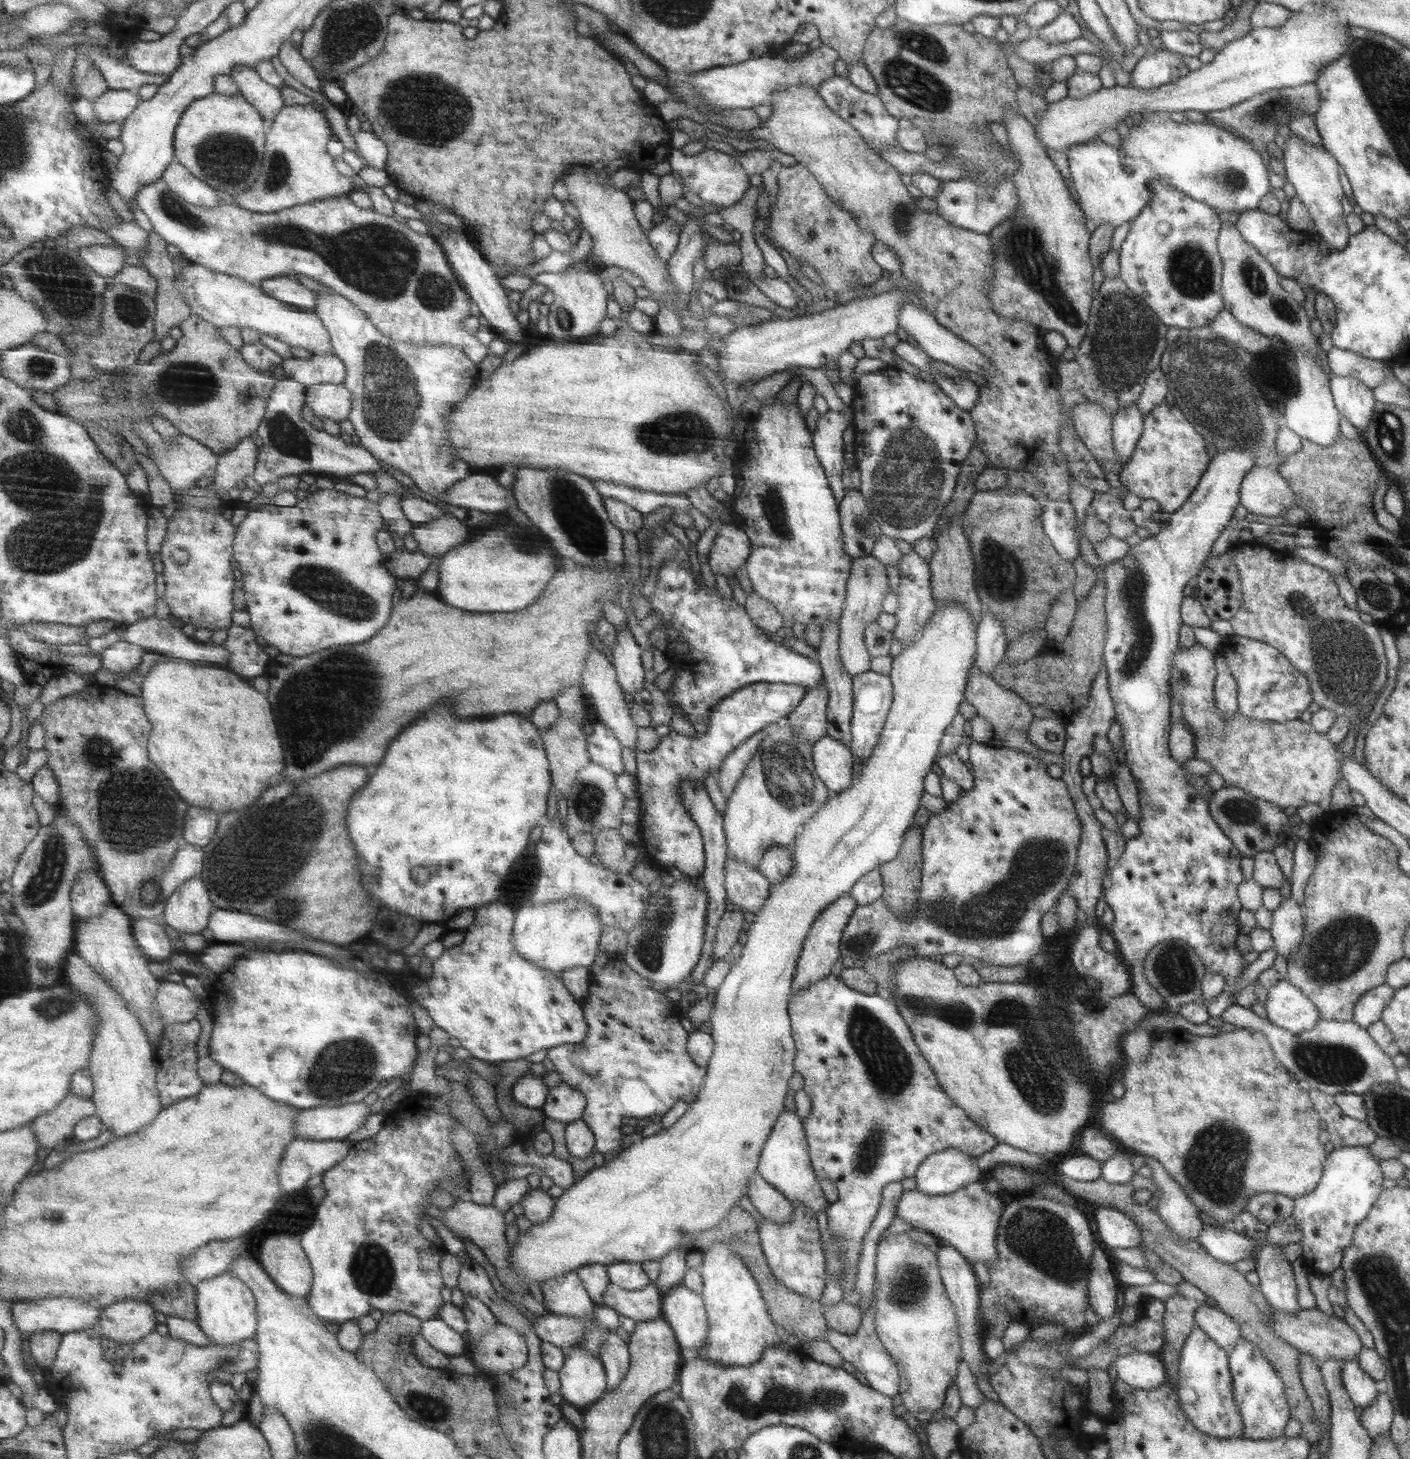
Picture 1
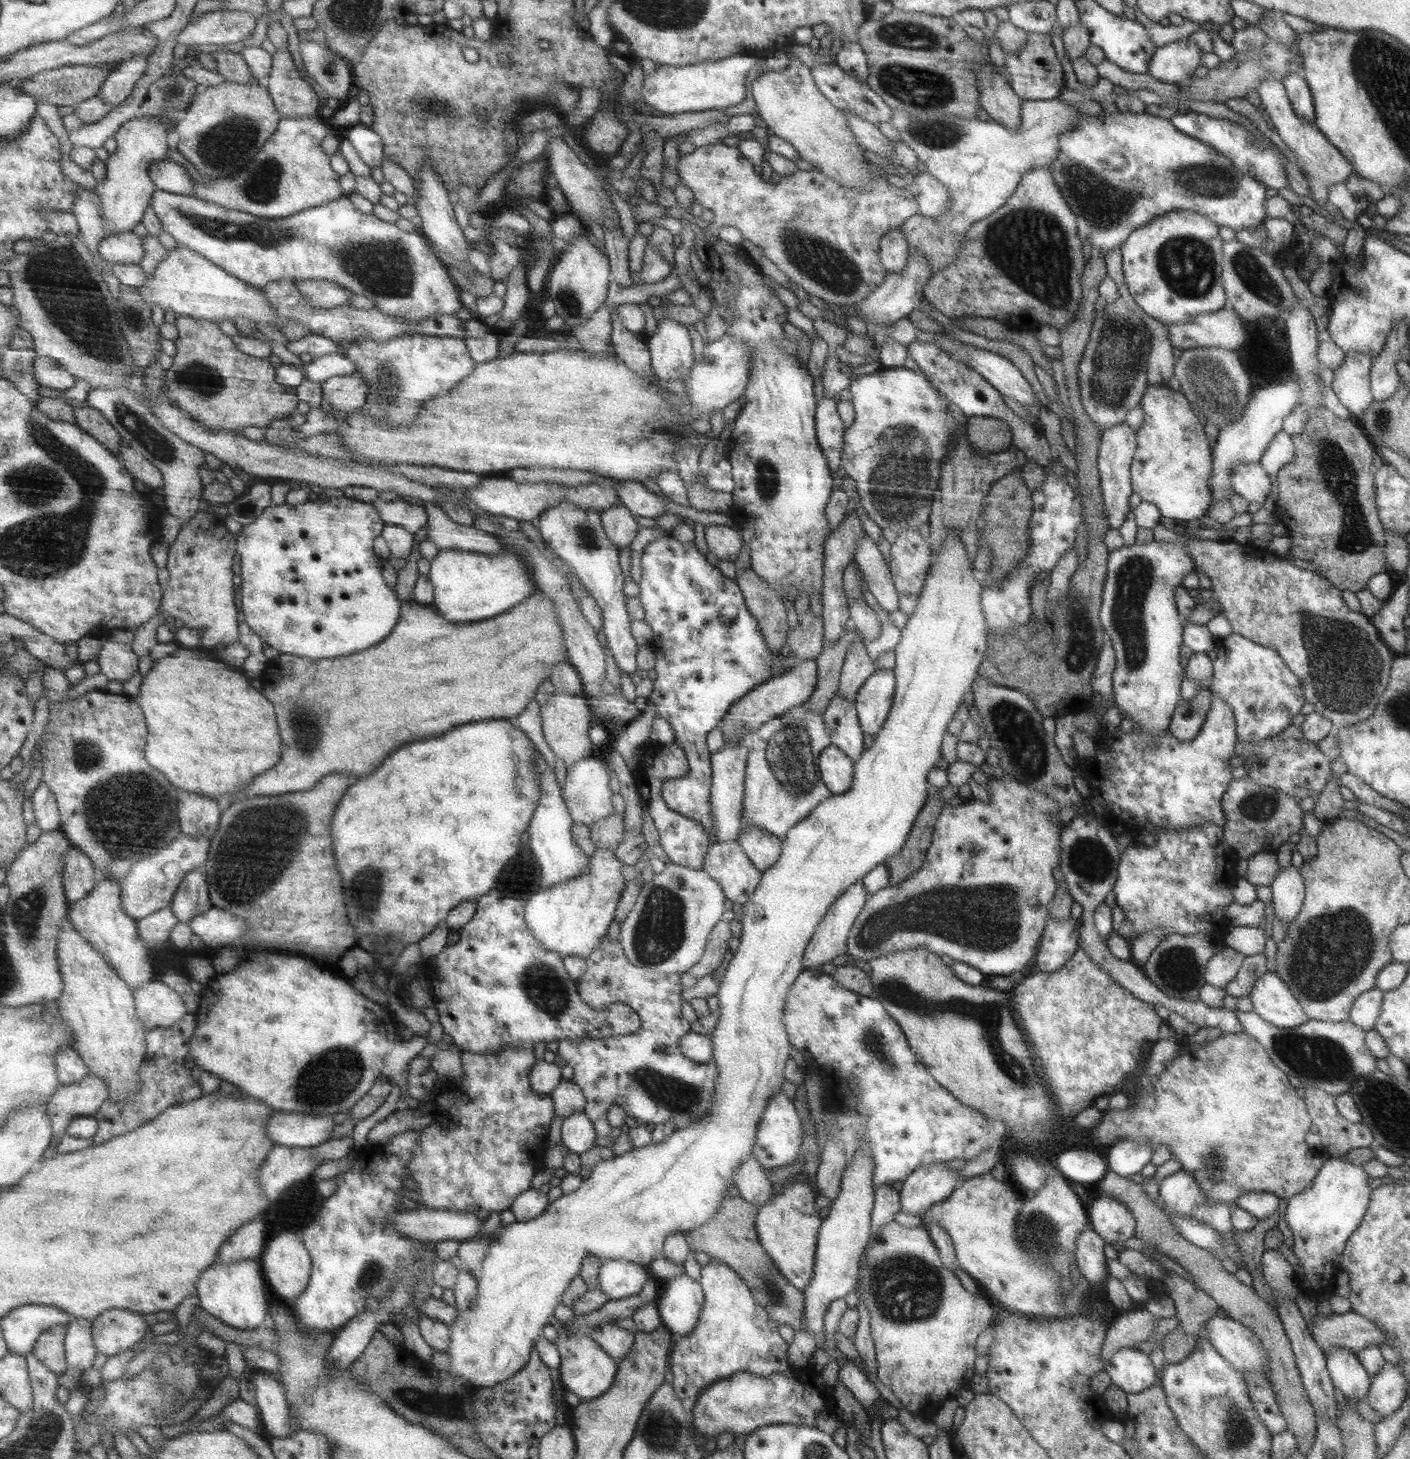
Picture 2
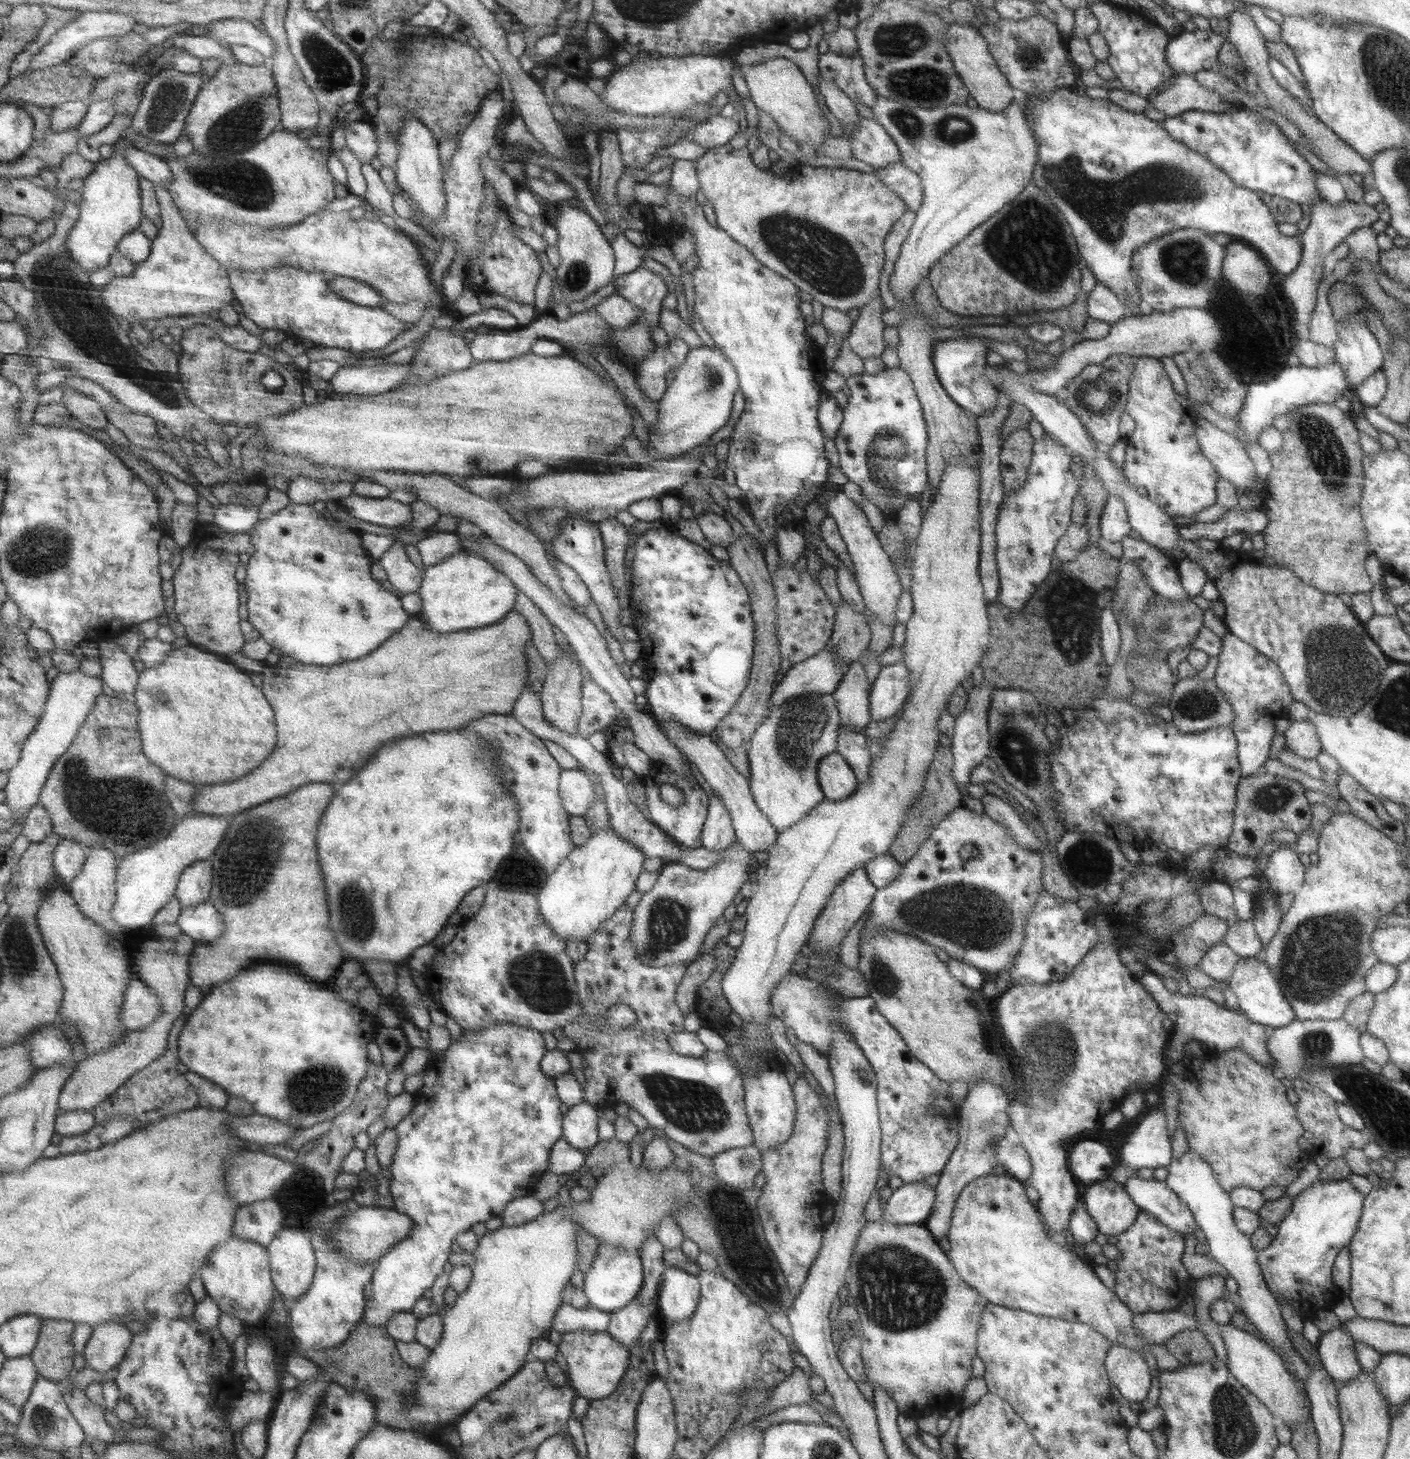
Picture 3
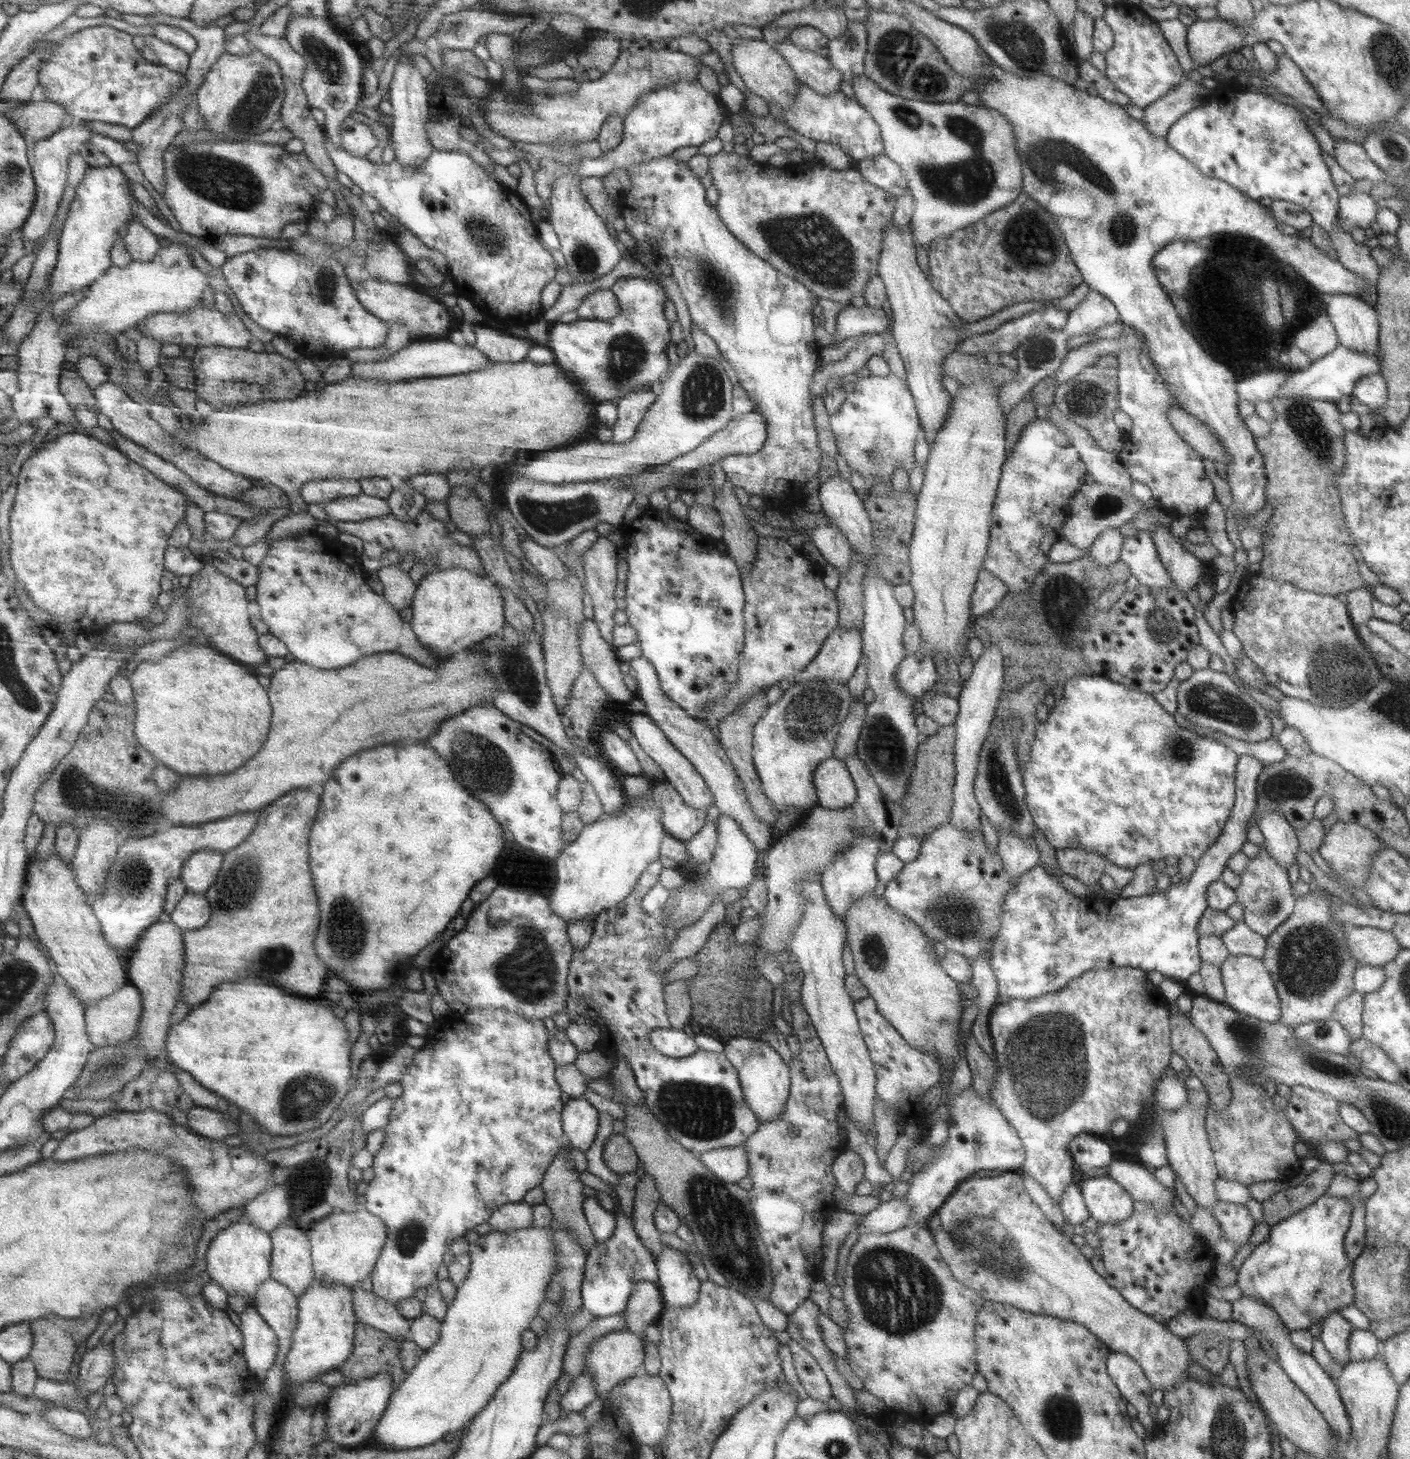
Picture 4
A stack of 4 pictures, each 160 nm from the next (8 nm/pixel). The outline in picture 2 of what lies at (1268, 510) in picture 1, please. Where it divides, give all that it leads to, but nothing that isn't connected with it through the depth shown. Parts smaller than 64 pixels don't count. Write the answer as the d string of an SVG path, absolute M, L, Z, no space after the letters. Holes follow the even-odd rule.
M1259 462L1237 464L1232 471L1231 483L1236 494L1258 504L1263 504L1272 490L1272 480Z

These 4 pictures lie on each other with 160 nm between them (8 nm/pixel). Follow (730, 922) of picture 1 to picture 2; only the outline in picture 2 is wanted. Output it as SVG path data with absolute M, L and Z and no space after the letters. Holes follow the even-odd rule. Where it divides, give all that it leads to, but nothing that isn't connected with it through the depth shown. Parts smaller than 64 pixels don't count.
M718 921L710 933L702 958L688 970L688 973L698 980L716 970L729 950L729 940L732 936L730 922Z

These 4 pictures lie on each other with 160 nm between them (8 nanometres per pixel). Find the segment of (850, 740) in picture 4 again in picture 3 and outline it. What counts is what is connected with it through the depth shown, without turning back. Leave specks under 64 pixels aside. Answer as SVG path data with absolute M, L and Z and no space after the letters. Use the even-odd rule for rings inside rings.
M860 662L850 664L840 686L832 693L840 714L842 726L850 727L864 734L870 717L870 684Z

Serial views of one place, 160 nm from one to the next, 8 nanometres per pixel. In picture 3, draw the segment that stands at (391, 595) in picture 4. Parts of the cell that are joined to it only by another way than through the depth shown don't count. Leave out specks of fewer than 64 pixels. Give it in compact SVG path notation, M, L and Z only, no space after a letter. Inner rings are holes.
M394 541L379 561L392 586L398 589L398 596L402 597L411 592L418 592L421 588L424 570L409 557L404 542Z

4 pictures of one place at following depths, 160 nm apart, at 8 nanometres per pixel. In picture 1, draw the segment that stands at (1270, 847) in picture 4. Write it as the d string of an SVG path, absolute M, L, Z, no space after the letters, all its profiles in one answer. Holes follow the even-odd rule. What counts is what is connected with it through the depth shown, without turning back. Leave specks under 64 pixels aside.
M1283 898L1282 904L1274 910L1271 935L1273 946L1277 954L1282 954L1286 959L1295 954L1303 939L1305 917L1301 908L1292 899Z

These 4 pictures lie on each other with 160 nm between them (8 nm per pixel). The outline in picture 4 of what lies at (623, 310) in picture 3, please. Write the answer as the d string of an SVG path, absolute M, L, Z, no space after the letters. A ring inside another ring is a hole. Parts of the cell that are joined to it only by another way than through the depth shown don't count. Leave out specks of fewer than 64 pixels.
M598 288L578 306L580 319L606 321L616 318L620 312L617 297L608 288Z

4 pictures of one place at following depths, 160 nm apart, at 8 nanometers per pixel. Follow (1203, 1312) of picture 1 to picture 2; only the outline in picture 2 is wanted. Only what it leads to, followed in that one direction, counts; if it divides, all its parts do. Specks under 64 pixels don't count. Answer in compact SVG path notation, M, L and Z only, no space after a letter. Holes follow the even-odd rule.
M1214 1316L1205 1322L1207 1339L1231 1365L1242 1374L1260 1371L1265 1374L1267 1354L1262 1341L1252 1329L1232 1317Z

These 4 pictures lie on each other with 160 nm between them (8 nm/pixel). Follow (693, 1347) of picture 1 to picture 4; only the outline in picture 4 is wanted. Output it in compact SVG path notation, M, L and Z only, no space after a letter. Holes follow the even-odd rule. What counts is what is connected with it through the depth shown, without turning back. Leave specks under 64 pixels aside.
M664 1246L656 1260L659 1286L665 1308L685 1308L699 1297L702 1281L693 1273L688 1257L680 1250Z

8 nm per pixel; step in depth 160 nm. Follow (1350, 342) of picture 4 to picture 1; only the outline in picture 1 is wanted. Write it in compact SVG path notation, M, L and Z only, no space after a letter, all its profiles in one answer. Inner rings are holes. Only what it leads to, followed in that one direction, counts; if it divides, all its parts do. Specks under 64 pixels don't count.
M1332 375L1329 383L1341 416L1364 434L1377 403L1373 389L1353 376Z

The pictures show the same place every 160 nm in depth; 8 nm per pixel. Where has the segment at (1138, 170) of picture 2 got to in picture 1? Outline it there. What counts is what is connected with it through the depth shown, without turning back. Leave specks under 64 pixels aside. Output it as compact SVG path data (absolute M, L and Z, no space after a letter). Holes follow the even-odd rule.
M1146 116L1140 125L1136 125L1126 139L1122 139L1122 147L1107 145L1098 137L1087 143L1071 145L1066 153L1070 164L1070 176L1078 194L1078 204L1085 212L1088 220L1098 224L1110 224L1114 228L1134 220L1142 208L1152 198L1152 180L1162 180L1174 190L1182 192L1194 201L1210 206L1218 214L1235 212L1240 214L1246 210L1256 210L1262 198L1272 191L1269 176L1272 174L1264 164L1262 154L1246 140L1235 136L1232 132L1207 123L1198 117L1184 122L1162 121L1154 123Z

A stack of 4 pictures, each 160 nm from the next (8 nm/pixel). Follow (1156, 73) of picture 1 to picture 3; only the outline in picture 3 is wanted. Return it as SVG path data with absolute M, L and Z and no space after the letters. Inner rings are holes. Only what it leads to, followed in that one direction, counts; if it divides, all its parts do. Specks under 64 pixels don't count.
M1184 30L1170 37L1165 50L1166 62L1175 75L1181 72L1195 75L1200 70L1216 71L1218 52L1224 41L1228 38L1213 30Z

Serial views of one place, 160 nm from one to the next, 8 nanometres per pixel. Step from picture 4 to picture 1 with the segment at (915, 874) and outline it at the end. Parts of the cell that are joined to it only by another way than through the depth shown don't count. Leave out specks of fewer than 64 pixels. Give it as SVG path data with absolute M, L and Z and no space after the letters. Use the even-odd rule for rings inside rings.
M974 743L969 747L969 761L967 765L973 772L974 787L963 791L962 796L953 805L947 806L938 814L930 815L926 825L923 826L921 848L923 865L918 911L914 911L912 919L898 917L898 915L890 913L882 897L873 902L873 904L857 906L855 914L847 923L840 941L840 960L851 958L861 964L869 958L877 957L879 954L884 954L900 945L908 945L911 949L914 949L915 956L918 957L930 957L936 954L941 956L956 952L965 957L967 961L972 958L987 962L989 965L1016 966L1030 962L1034 955L1040 952L1042 946L1049 941L1049 938L1045 937L1040 930L1042 918L1044 918L1044 914L1050 913L1055 908L1064 891L1069 888L1069 878L1075 871L1081 839L1081 820L1074 801L1071 799L1072 795L1066 784L1064 784L1063 779L1050 776L1048 765L1039 757L1034 757L1020 749L1004 746L993 749L986 743Z

